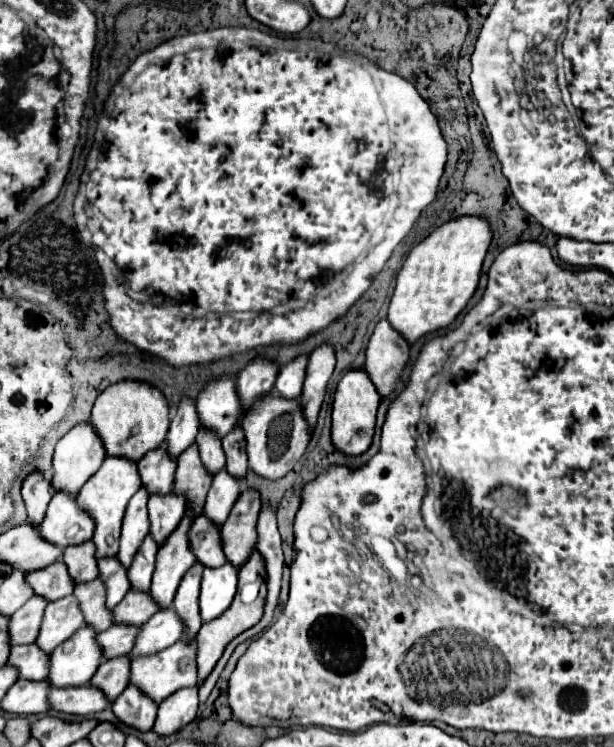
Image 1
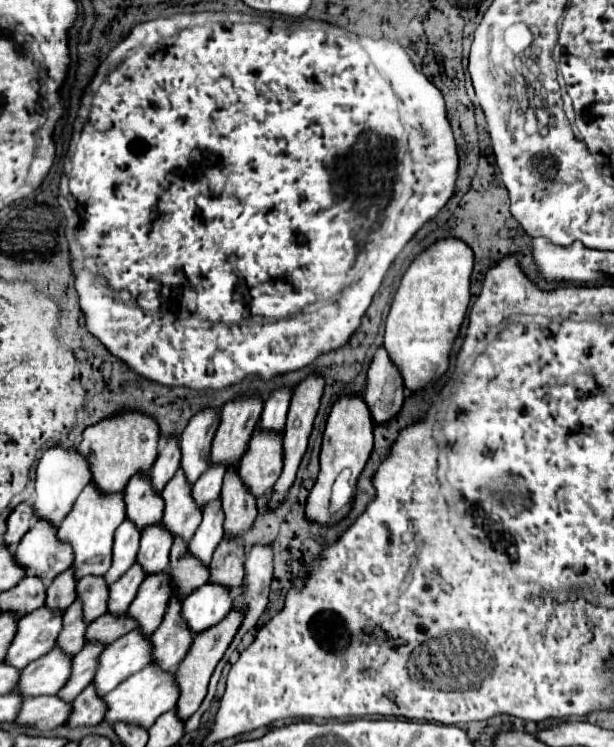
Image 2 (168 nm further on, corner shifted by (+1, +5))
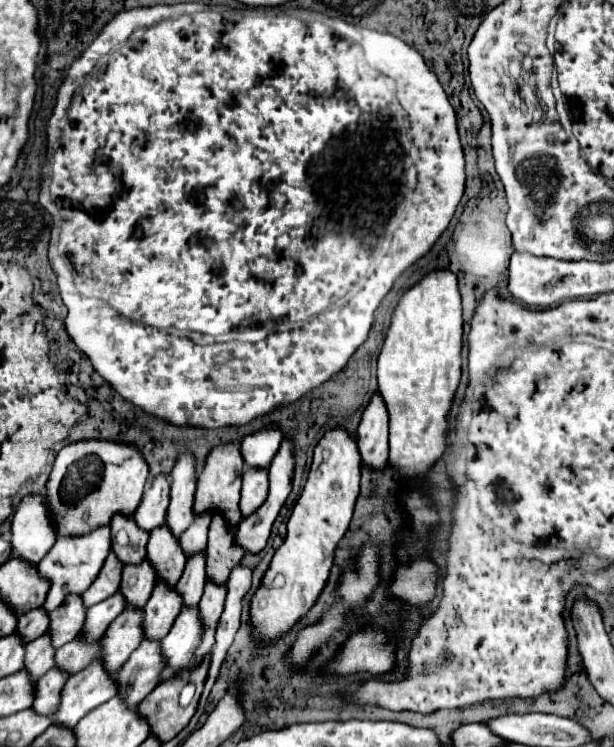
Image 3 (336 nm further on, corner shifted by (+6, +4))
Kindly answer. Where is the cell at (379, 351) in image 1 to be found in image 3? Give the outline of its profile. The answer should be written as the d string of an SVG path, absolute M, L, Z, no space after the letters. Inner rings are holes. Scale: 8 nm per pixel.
M375 392L361 414L357 428L357 446L365 468L385 468L389 458L389 412L385 400Z

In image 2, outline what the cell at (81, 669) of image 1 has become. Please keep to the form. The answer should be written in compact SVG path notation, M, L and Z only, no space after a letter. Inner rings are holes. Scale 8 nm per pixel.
M58 647L44 655L42 659L30 663L20 671L18 695L38 697L38 695L56 695L62 689L62 683L70 677L72 659L66 657Z

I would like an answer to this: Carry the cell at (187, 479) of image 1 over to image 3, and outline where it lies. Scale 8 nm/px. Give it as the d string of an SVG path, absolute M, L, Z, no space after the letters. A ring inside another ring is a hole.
M167 524L153 528L153 534L147 544L147 556L157 568L157 576L163 578L169 586L175 586L183 574L187 556L179 544L179 538L169 532Z

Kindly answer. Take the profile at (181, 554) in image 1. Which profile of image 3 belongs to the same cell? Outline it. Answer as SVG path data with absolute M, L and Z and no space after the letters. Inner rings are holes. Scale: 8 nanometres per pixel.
M125 608L117 620L107 628L103 636L101 658L109 672L117 672L131 652L143 642L141 636L141 616L143 608Z

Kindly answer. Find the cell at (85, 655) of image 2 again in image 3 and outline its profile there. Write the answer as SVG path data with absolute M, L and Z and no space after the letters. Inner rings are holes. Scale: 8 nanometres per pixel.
M55 666L37 680L35 702L33 702L33 710L37 714L45 714L45 716L53 714L53 708L57 708L57 704L61 702L61 688L65 686L67 678L69 678L69 672Z

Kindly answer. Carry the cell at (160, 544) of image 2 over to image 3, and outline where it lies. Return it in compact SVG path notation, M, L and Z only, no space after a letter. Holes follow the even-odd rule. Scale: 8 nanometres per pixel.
M149 558L141 560L141 564L127 564L123 568L123 580L121 580L121 592L129 606L143 608L145 602L151 596L153 584L157 576L153 576L153 568L149 568Z

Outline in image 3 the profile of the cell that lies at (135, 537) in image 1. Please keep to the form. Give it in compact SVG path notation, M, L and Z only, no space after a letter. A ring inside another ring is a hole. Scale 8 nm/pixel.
M111 550L107 560L105 560L105 566L101 568L101 572L97 576L97 580L91 584L89 590L83 592L85 606L89 608L89 606L109 598L111 594L115 594L119 584L121 584L121 572L123 572L123 564L121 564L121 560L117 560L113 556L113 550Z

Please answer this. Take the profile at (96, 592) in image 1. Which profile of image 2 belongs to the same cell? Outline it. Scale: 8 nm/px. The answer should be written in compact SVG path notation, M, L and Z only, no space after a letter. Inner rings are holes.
M76 599L76 603L70 605L70 611L64 613L64 625L56 639L56 647L62 647L62 651L68 655L76 655L84 647L86 627L88 625L82 619L82 603Z

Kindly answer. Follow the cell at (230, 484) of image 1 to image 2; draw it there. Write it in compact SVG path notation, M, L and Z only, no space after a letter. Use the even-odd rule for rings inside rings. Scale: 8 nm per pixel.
M220 499L210 503L210 507L204 509L204 519L194 535L194 543L190 543L188 551L202 563L210 565L212 553L222 541L222 507Z

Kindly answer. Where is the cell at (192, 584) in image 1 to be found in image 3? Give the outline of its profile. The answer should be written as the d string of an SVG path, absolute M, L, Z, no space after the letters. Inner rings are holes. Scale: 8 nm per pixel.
M143 640L119 670L119 696L123 696L129 706L141 704L141 700L145 700L145 696L161 682L161 668L165 668L161 642Z

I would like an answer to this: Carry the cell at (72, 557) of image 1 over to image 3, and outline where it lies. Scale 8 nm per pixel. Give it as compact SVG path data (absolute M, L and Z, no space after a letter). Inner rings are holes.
M43 606L33 608L33 612L25 612L25 616L19 616L17 630L25 640L35 640L49 630L49 614L43 610Z

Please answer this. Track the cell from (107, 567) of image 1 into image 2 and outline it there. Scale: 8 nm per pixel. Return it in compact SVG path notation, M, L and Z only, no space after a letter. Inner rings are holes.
M104 577L80 579L76 585L76 597L82 601L82 615L86 623L92 623L100 615L104 615L106 597L108 597L108 587Z

